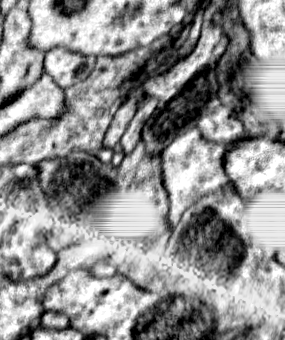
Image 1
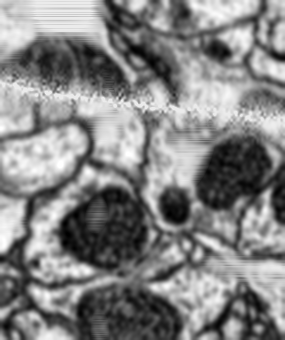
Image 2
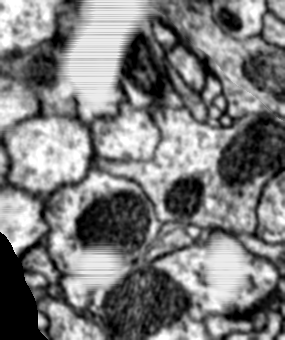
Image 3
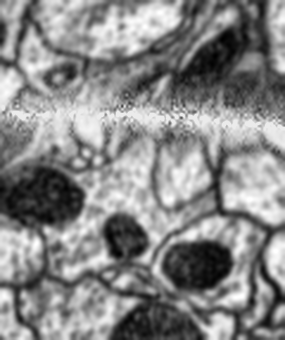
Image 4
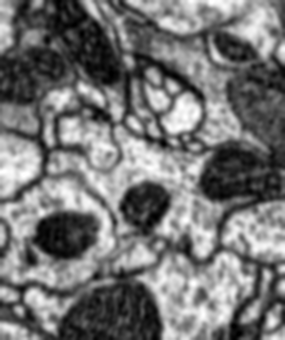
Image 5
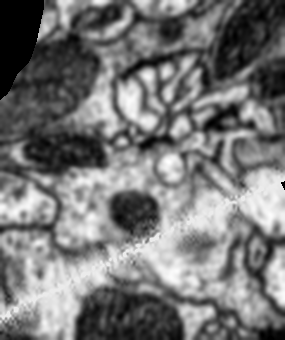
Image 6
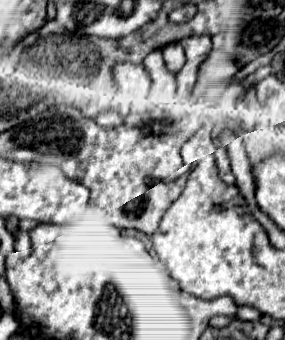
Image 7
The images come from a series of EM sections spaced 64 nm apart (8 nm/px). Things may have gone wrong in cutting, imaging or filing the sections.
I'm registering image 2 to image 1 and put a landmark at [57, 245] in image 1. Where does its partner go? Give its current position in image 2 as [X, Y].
[231, 240]

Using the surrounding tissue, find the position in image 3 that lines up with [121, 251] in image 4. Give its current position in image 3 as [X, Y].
[185, 208]

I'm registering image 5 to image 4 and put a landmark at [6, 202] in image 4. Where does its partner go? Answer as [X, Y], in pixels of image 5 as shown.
[265, 188]

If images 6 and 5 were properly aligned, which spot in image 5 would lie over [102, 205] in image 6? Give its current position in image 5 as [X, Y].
[169, 201]

